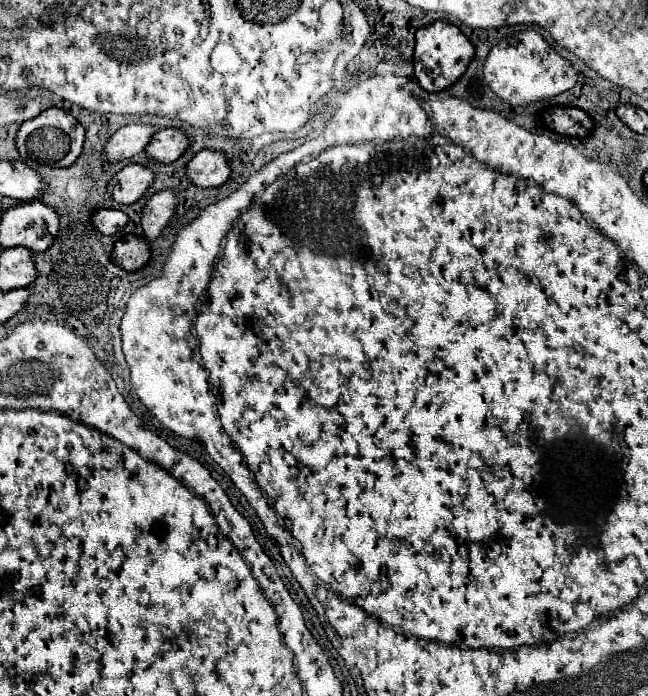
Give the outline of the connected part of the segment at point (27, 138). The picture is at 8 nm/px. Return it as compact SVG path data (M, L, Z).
M52 107L20 125L16 135L16 147L22 159L32 159L52 167L70 167L82 153L84 135L86 135L86 129L76 121L76 117L72 117L68 111L60 107Z

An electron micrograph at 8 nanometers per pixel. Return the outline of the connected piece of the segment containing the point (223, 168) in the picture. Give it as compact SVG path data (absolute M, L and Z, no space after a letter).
M204 149L188 163L188 177L198 187L220 187L228 181L230 173L230 161L220 151Z

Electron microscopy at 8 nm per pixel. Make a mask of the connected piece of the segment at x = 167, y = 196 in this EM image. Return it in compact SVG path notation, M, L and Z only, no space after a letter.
M170 189L160 191L148 199L146 207L142 209L142 227L148 241L154 241L164 231L164 227L168 225L170 217L176 211L176 205L178 205L178 197Z

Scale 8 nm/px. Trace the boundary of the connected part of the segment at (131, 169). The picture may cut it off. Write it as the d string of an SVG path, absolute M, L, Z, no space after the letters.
M126 165L108 187L118 203L136 203L154 183L154 171L146 165Z

